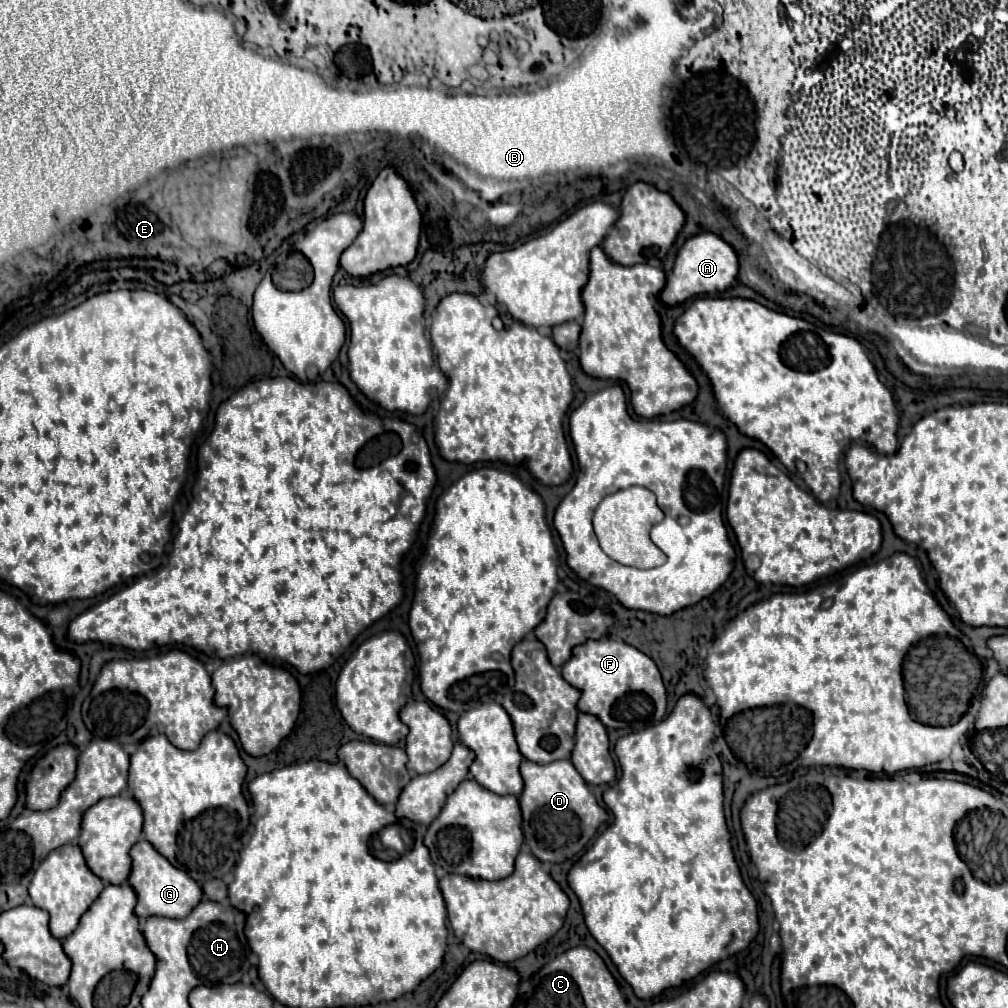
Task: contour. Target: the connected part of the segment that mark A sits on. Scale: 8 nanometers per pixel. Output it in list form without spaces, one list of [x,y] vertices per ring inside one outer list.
[[[703,232],[693,238],[689,238],[683,248],[677,254],[675,266],[671,276],[667,278],[667,284],[661,292],[661,300],[669,306],[683,304],[685,300],[699,296],[699,294],[715,294],[727,290],[739,274],[739,258],[731,244],[727,244],[723,238],[719,238],[713,232]]]

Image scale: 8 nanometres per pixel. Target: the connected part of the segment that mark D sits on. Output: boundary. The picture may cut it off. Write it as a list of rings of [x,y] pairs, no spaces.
[[[523,760],[521,776],[525,780],[523,794],[519,796],[523,808],[521,830],[525,836],[525,844],[541,862],[559,864],[573,858],[589,844],[597,828],[607,822],[607,810],[597,804],[587,782],[577,772],[571,760],[555,760],[549,764]]]

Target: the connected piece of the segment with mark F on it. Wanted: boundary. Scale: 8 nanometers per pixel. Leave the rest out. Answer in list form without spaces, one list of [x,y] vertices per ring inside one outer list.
[[[591,640],[575,646],[573,656],[561,668],[563,678],[581,690],[579,710],[595,714],[609,732],[639,732],[665,718],[667,694],[655,662],[621,640]]]

